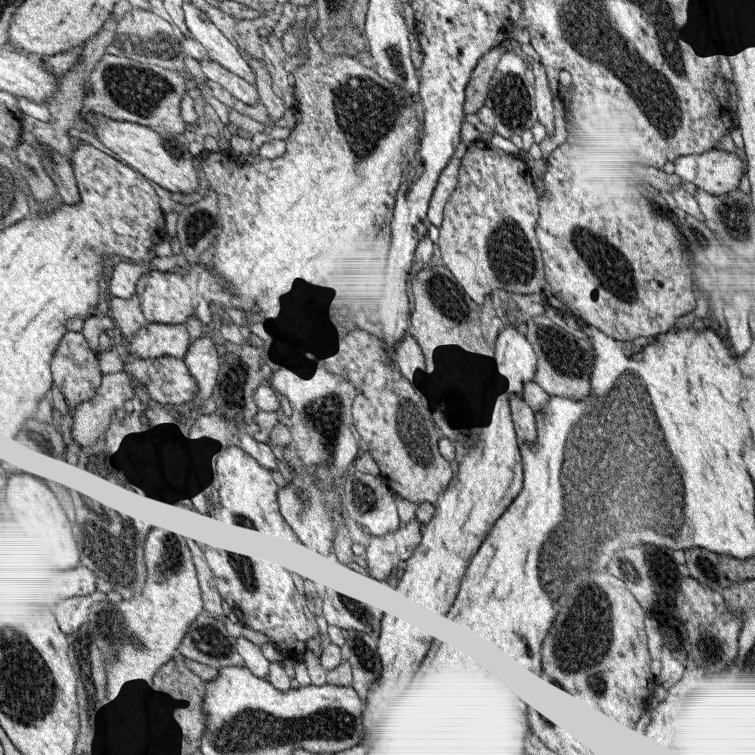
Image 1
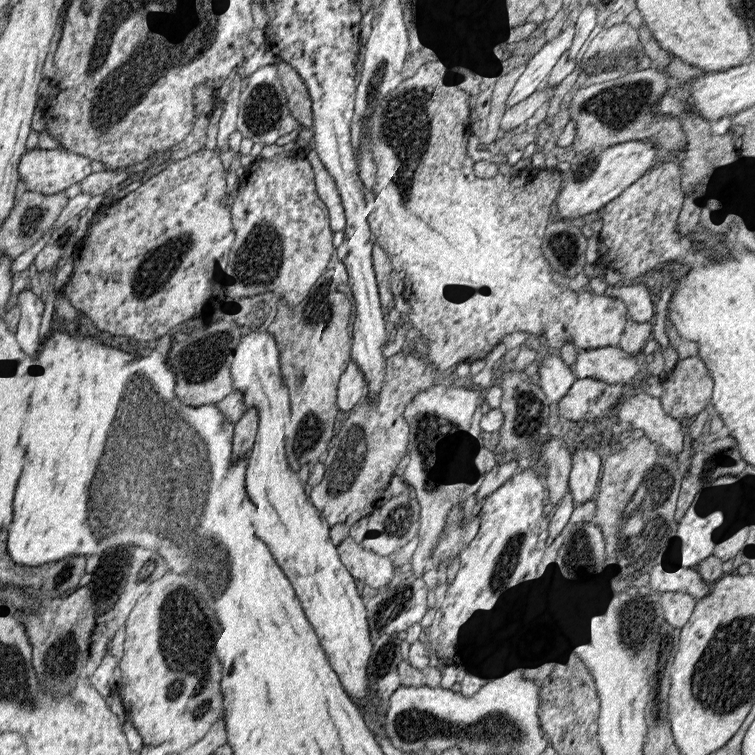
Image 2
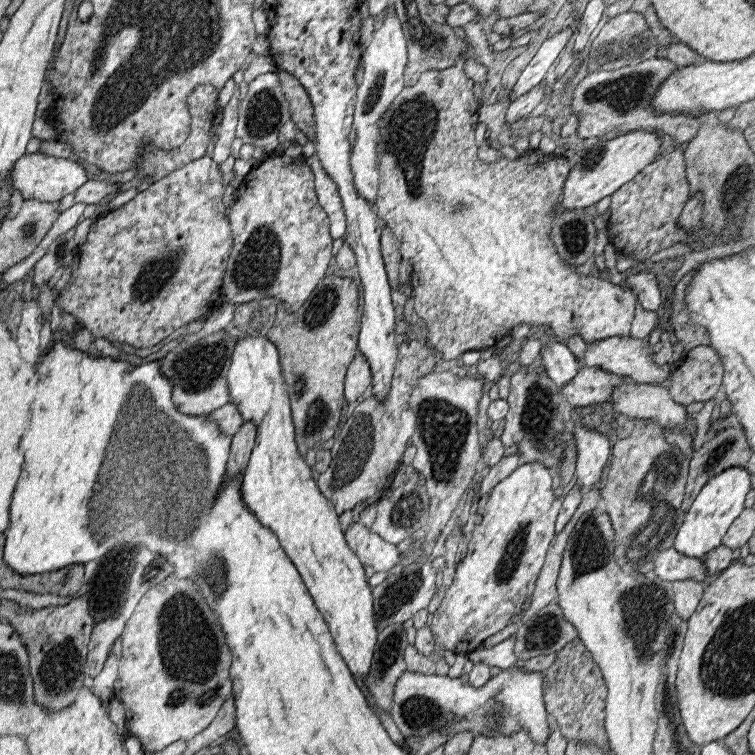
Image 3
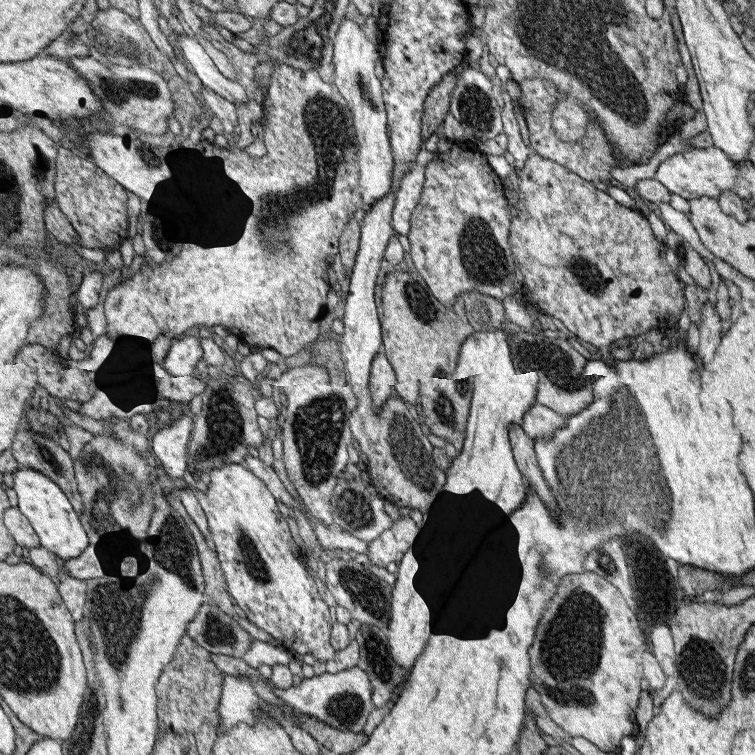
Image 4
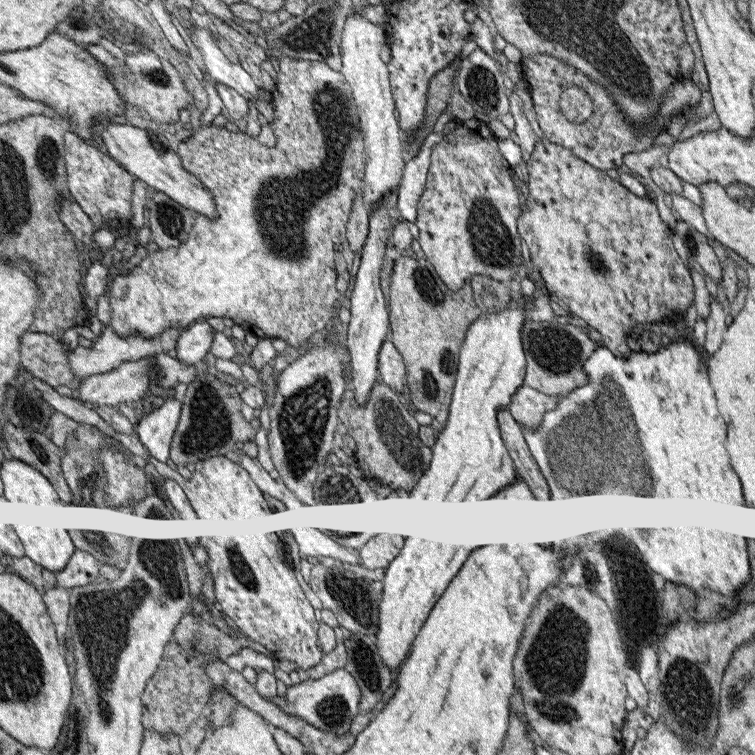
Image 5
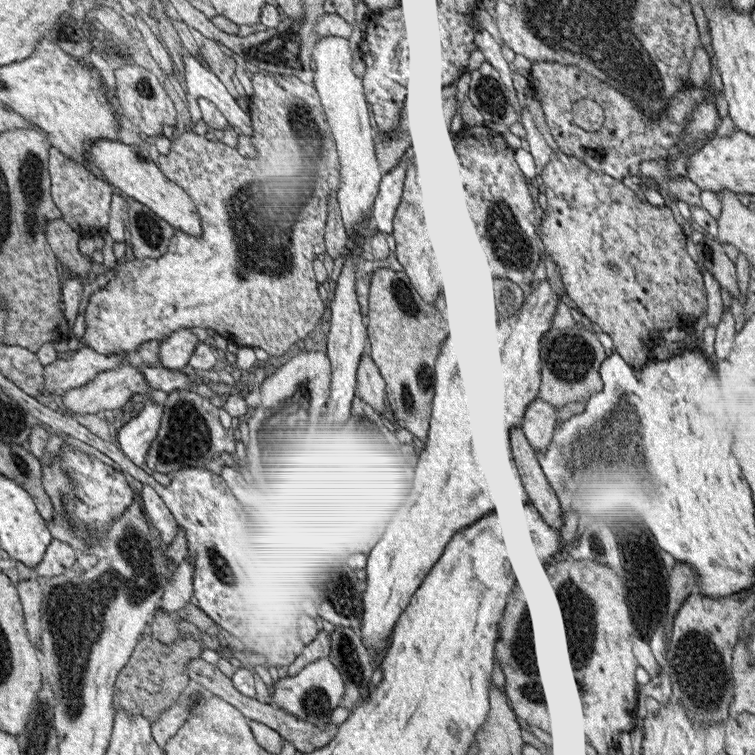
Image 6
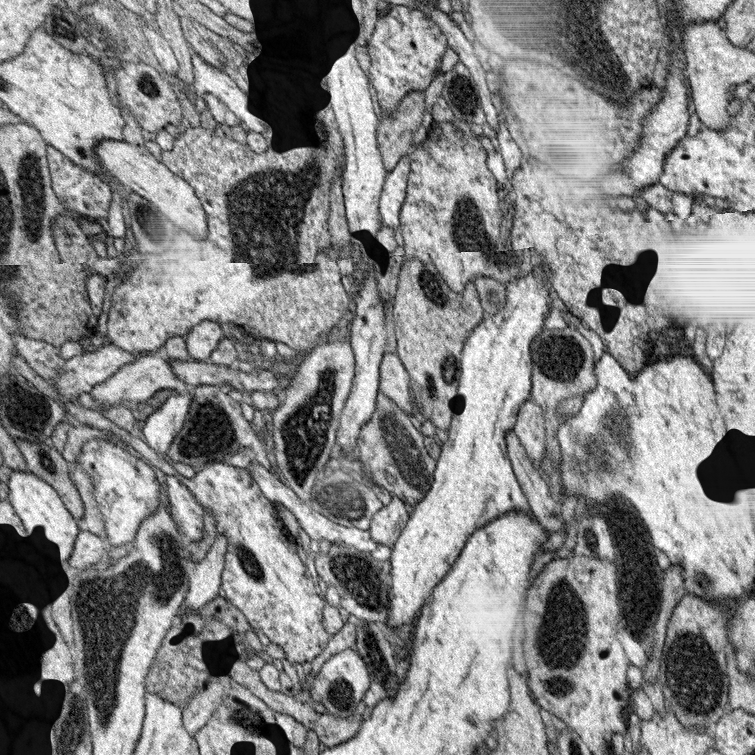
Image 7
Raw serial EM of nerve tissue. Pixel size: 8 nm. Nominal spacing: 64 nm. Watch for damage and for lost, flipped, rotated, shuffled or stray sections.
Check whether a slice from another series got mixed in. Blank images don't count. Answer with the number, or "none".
none

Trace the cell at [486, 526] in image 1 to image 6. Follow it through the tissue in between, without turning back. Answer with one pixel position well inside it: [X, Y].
[453, 489]

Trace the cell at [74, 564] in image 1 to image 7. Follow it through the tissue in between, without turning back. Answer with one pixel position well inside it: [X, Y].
[54, 531]

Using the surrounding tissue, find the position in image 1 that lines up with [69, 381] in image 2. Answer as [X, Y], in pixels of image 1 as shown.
[695, 379]

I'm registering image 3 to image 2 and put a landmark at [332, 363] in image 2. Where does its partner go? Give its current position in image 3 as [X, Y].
[336, 353]

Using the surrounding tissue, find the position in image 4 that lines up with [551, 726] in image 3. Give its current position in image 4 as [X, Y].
[214, 727]

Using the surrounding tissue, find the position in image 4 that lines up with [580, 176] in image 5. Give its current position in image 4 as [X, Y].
[569, 189]

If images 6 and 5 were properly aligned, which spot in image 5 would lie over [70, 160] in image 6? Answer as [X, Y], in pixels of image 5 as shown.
[82, 145]

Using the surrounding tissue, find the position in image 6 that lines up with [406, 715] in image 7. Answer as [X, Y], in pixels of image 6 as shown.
[380, 719]

